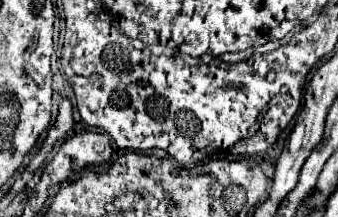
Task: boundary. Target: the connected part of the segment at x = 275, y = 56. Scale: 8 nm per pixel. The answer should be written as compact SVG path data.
M284 45L276 50L264 55L264 58L269 63L270 70L272 70L271 68L276 68L276 63L279 63L279 64L288 63L288 56L283 56L283 54L284 54Z

